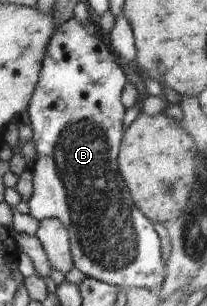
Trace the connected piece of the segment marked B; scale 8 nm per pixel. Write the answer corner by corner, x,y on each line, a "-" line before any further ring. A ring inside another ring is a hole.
71,17
62,24
63,30
59,30
59,34
53,32
50,38
51,46
46,48
47,62
42,62
41,76
39,76
34,88
35,98
30,98
29,108
26,109
28,114
26,121
29,121
32,127
32,141
35,143
37,151
36,161
32,168
33,190
31,198
28,200
28,214
31,214
35,220
40,221
46,220
49,217
55,217
59,219
59,222
63,223
63,226
69,231
74,266
79,268
86,277
96,278
101,280
101,282
114,284
119,286
120,289
125,290
130,288
155,290
155,288
161,288
167,277
167,262
163,261
163,256
161,255
159,236
153,228
154,223
135,206
134,197
130,190
127,190
126,180
123,180
123,175
119,168
117,168
117,152
120,152
119,144
122,144
121,138
125,136
123,134
123,114
125,114
125,108
121,104
121,95
123,86
125,86
125,74
119,68
119,64
115,62
115,58
109,52
109,48
105,46
105,42
101,40
101,36
97,34
97,26
91,24
91,20
86,24
82,24
81,21

